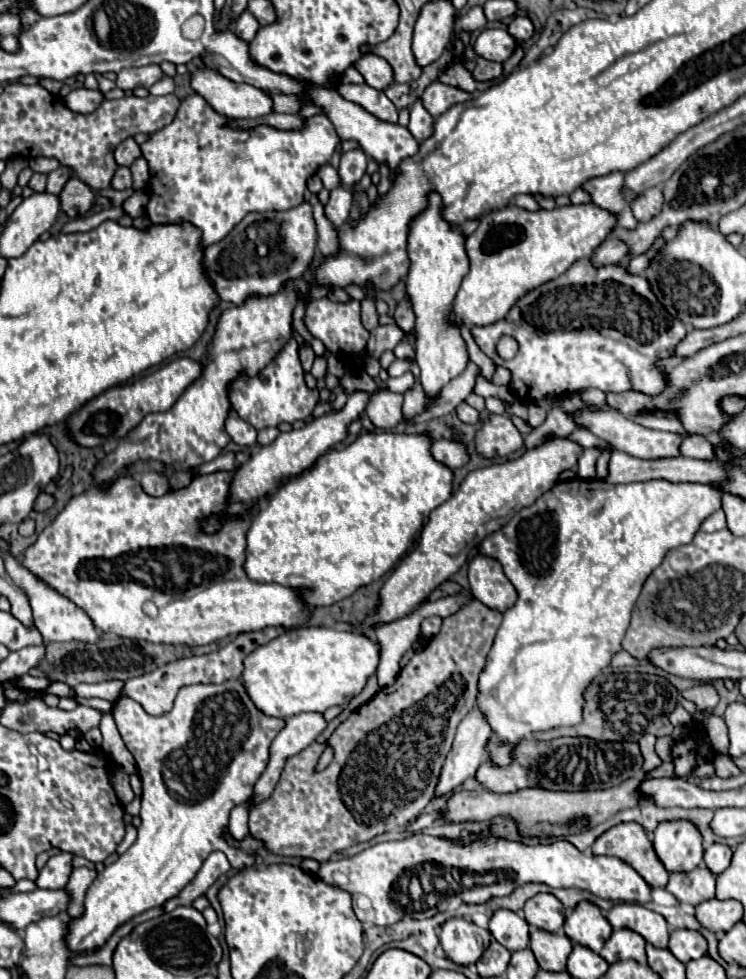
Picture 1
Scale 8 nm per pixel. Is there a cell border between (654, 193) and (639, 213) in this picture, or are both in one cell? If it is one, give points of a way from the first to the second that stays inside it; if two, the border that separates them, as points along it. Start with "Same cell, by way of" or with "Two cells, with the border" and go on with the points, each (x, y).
Same cell, by way of (648, 205)

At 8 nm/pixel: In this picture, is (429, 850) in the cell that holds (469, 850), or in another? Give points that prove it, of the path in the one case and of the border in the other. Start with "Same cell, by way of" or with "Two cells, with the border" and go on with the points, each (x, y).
Same cell, by way of (449, 859)

